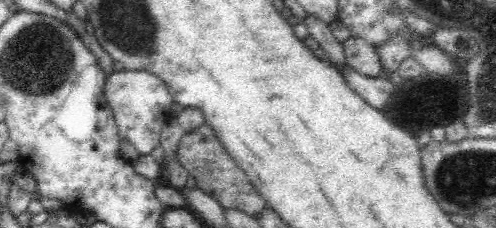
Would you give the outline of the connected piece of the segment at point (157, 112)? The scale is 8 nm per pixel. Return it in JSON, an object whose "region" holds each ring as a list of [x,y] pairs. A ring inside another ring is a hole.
{"region":[[[123,69],[112,72],[105,79],[103,92],[113,111],[121,139],[132,143],[139,155],[150,154],[159,144],[162,127],[173,120],[177,110],[166,84],[157,75],[148,71]]]}

